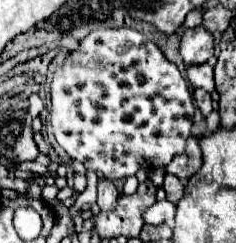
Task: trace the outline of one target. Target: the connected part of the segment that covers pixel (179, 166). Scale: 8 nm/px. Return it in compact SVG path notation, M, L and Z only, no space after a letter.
M189 136L187 150L181 156L175 156L175 160L169 162L165 172L175 174L181 182L187 182L193 174L197 174L201 168L201 150L199 150L199 138Z

